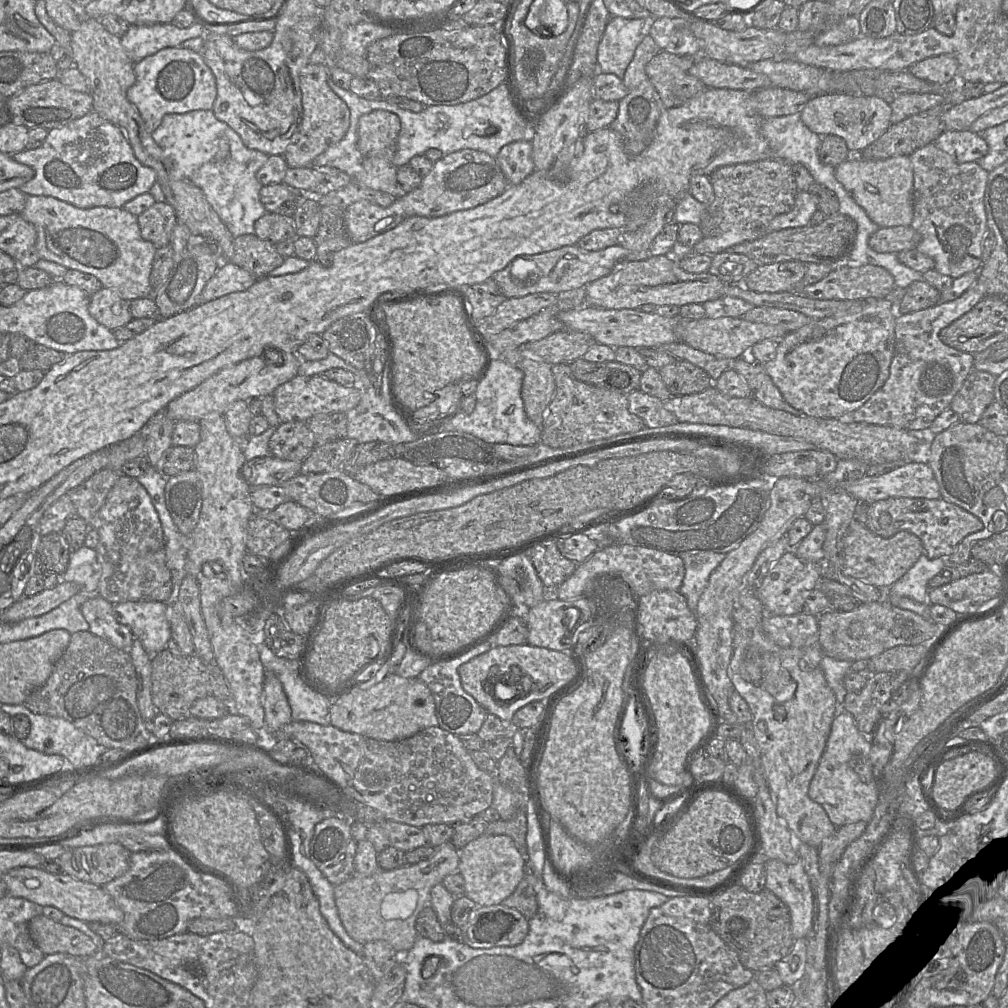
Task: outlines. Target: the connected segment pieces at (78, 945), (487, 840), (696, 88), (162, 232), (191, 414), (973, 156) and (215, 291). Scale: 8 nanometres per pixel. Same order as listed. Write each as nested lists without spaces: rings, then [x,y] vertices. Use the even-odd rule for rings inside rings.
[[[44,915],[32,918],[28,923],[31,938],[44,955],[65,953],[88,957],[101,952],[83,932],[56,922]]]
[[[483,834],[459,850],[459,856],[458,868],[464,880],[464,895],[477,906],[501,904],[525,875],[525,861],[513,839],[507,835]]]
[[[660,51],[646,65],[646,73],[664,108],[681,106],[707,88],[690,73],[693,58]]]
[[[155,202],[137,221],[142,238],[159,249],[170,243],[177,216],[168,202]]]
[[[277,347],[264,348],[262,353],[266,354],[265,357],[256,356],[225,367],[192,390],[172,400],[166,407],[167,417],[174,423],[178,421],[199,422],[209,413],[223,414],[236,400],[272,395],[278,386],[298,374],[302,359],[297,353],[281,353]],[[266,359],[270,359],[270,362],[267,362]]]
[[[969,129],[943,131],[933,142],[939,149],[952,156],[958,163],[978,161],[989,150],[988,144],[979,133]]]
[[[222,262],[203,288],[198,298],[198,305],[232,292],[244,291],[256,281],[257,279],[245,269],[232,262]]]

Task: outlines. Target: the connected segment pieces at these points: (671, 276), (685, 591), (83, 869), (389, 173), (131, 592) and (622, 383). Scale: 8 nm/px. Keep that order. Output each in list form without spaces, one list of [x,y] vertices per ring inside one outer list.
[[[666,255],[648,256],[643,260],[625,260],[621,262],[610,274],[601,277],[586,286],[585,303],[605,309],[638,309],[643,304],[654,304],[655,306],[698,303],[704,304],[725,295],[725,284],[715,275],[709,272],[689,273],[678,265],[678,260]]]
[[[712,551],[680,554],[685,574],[679,591],[685,597],[688,607],[695,613],[695,616],[699,598],[708,584],[709,577],[725,556],[726,554]]]
[[[106,843],[67,849],[55,861],[62,873],[98,886],[125,874],[130,867],[129,852],[120,843]]]
[[[374,110],[360,117],[357,146],[363,155],[363,161],[362,170],[353,176],[353,182],[374,190],[386,192],[395,199],[405,195],[397,181],[397,169],[399,167],[393,164],[400,130],[400,118],[387,110]]]
[[[121,474],[89,525],[99,534],[95,550],[101,567],[97,590],[100,597],[113,605],[170,600],[172,579],[166,565],[161,522],[149,493],[136,478]]]
[[[579,358],[569,366],[575,379],[604,390],[628,395],[640,387],[642,372],[616,360],[596,363]]]

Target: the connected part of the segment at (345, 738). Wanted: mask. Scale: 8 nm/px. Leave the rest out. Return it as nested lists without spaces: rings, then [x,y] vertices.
[[[292,720],[274,735],[275,738],[289,738],[302,743],[312,756],[315,768],[335,781],[348,799],[372,807],[386,820],[420,828],[427,824],[467,823],[490,807],[493,800],[494,774],[479,769],[460,737],[439,726],[425,728],[403,740],[385,741],[346,732],[332,725]]]

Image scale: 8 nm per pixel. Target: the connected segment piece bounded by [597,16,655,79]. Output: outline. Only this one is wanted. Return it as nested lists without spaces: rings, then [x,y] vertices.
[[[653,16],[647,19],[611,17],[598,46],[599,72],[614,74],[622,79],[654,20]]]

